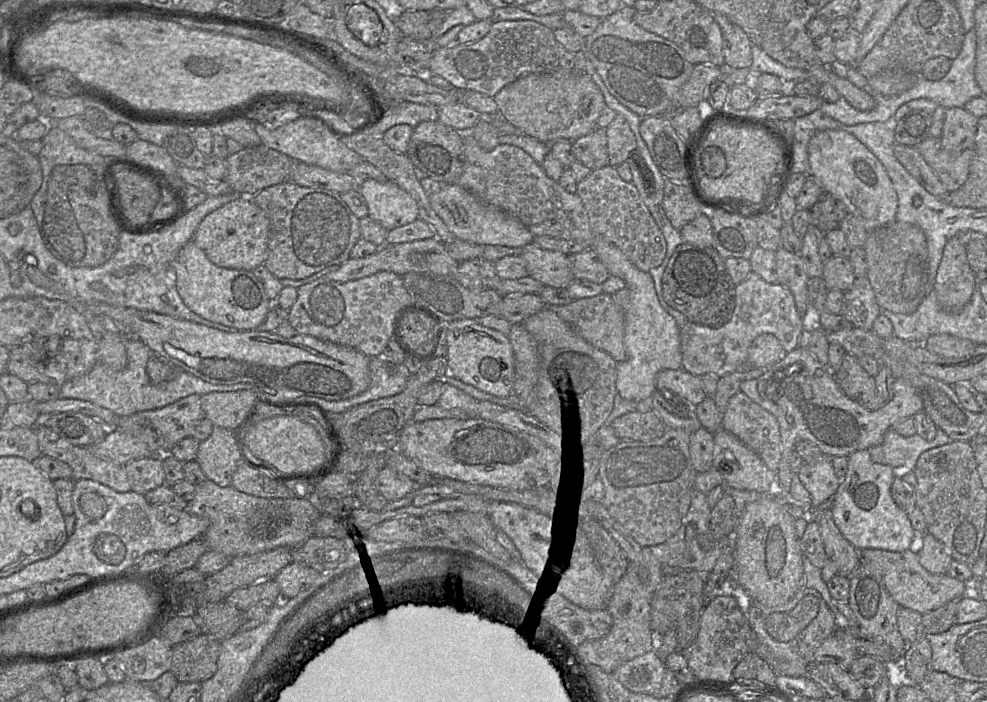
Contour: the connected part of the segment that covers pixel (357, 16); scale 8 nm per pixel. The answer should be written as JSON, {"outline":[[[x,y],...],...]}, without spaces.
{"outline":[[[354,3],[346,12],[346,25],[367,46],[385,43],[383,25],[376,12],[363,3]]]}

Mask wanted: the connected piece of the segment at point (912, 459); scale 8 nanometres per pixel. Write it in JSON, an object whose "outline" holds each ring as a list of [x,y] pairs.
{"outline":[[[891,426],[885,432],[883,442],[870,447],[868,453],[873,462],[889,465],[897,472],[914,471],[917,460],[924,451],[949,444],[952,441],[941,429],[937,429],[935,438],[928,441],[918,434],[903,437]]]}

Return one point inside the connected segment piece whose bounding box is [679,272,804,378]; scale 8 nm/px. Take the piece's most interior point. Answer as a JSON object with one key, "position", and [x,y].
{"position":[760,308]}

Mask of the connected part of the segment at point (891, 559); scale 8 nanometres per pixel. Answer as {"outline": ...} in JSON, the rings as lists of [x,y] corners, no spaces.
{"outline":[[[917,545],[915,548],[902,552],[882,549],[863,549],[858,551],[861,563],[874,564],[880,571],[888,592],[900,607],[909,608],[924,614],[967,594],[966,582],[952,578],[947,574],[928,572],[919,562]]]}

